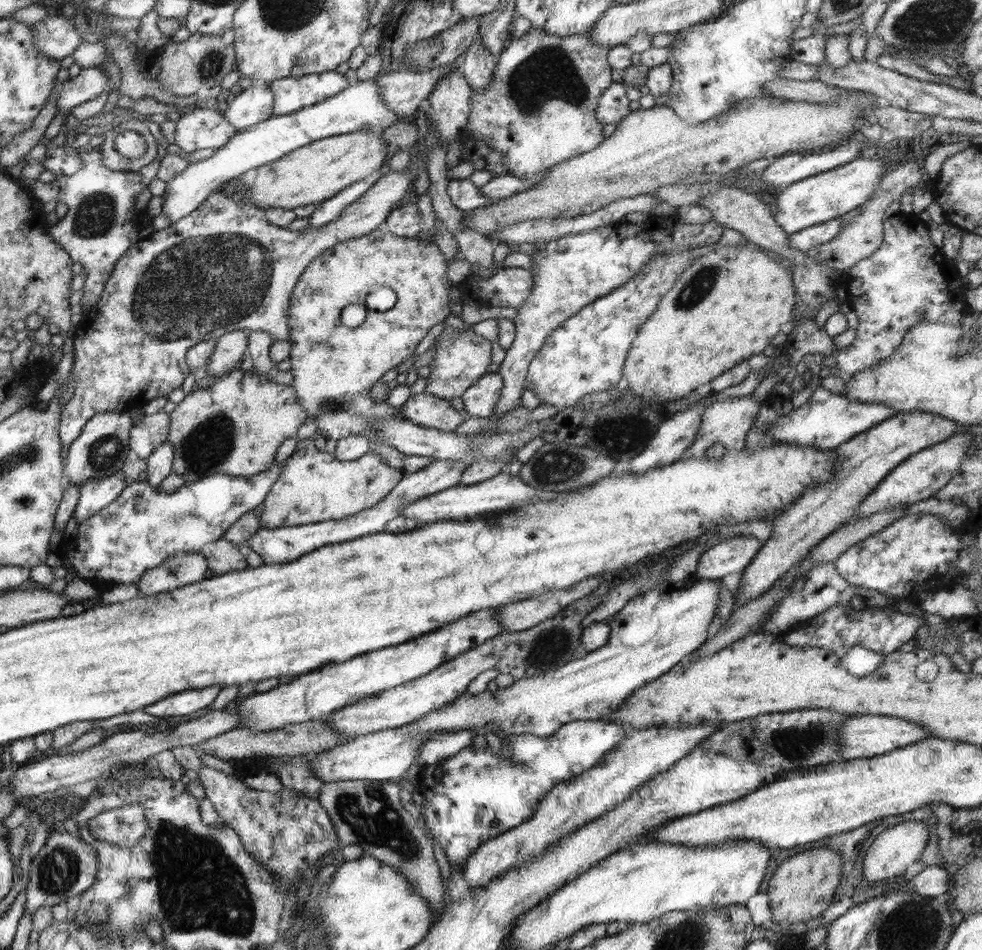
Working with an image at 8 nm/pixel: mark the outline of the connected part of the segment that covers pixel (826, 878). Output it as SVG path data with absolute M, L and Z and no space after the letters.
M830 848L806 850L782 862L770 879L767 892L772 911L771 920L779 924L787 920L792 924L816 918L826 912L830 903L835 900L836 888L841 883L840 868L842 868L842 854Z

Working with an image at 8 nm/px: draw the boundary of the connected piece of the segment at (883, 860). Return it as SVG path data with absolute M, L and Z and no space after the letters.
M914 819L910 822L902 822L902 824L894 826L894 828L884 830L884 832L874 840L874 844L868 848L868 854L866 854L866 858L864 858L864 878L871 880L873 883L877 880L889 880L906 874L908 867L919 860L922 852L925 851L930 836L929 829L930 826L927 826L924 821Z

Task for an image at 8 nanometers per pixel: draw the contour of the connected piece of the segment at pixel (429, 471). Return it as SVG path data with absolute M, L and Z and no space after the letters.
M434 459L428 466L419 469L416 472L405 473L396 483L396 486L386 495L384 500L377 505L367 508L358 514L349 516L342 520L328 520L326 522L315 522L298 526L285 526L278 528L260 527L245 544L240 545L242 550L254 550L256 554L262 557L266 564L281 565L292 562L293 559L301 558L304 554L314 552L323 546L341 543L355 538L384 532L388 521L402 515L401 510L405 504L414 502L419 498L438 494L452 488L461 482L461 476L464 474L468 463L462 461L443 461Z

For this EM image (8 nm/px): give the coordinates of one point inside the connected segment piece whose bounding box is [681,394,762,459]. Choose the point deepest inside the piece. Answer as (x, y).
(727, 421)

